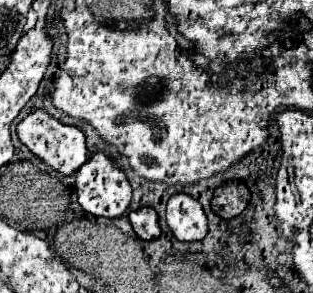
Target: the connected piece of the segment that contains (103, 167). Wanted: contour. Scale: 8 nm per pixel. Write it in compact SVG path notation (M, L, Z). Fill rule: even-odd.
M97 150L87 164L83 164L77 170L77 192L79 192L79 204L85 212L93 216L105 216L105 218L117 218L125 214L129 202L131 202L131 184L125 176L125 170L119 166L119 162L111 156L107 156L103 150Z

